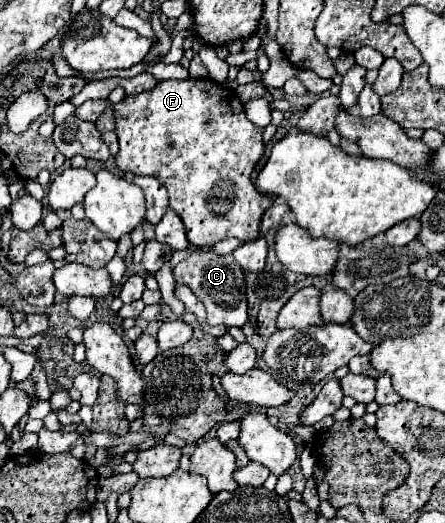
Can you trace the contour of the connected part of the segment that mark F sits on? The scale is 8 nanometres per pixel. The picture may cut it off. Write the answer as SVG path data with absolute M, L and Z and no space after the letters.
M185 79L185 81L161 81L157 83L151 91L145 91L145 93L139 93L139 95L127 95L119 105L113 105L115 109L115 121L117 121L117 137L119 137L119 153L115 157L117 161L117 167L121 171L131 171L133 175L149 175L149 177L155 177L159 179L167 191L169 191L169 205L173 211L177 211L185 223L185 229L187 229L187 239L191 245L195 247L207 247L207 245L213 245L221 239L227 239L227 237L237 237L239 241L253 241L259 237L259 223L261 223L261 213L271 205L271 197L259 193L255 189L255 185L251 183L251 173L253 173L253 167L257 165L257 161L263 157L263 129L253 125L247 117L245 117L245 109L243 109L243 103L239 101L237 93L225 85L219 85L217 81L211 81L211 79Z

